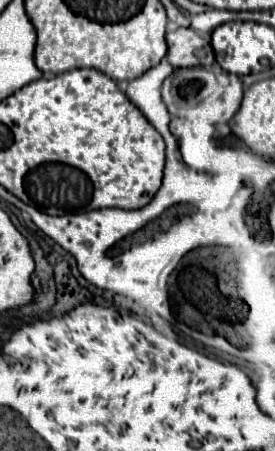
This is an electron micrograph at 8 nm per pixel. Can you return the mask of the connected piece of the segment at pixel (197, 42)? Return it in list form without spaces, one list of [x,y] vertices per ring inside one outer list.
[[[178,28],[166,34],[168,40],[168,62],[174,68],[206,66],[214,62],[214,54],[208,50],[206,40],[192,28]]]

